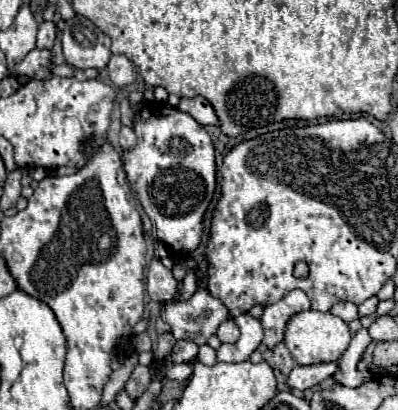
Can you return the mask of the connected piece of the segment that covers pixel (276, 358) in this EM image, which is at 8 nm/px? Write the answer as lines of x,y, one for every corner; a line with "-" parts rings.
264,343
258,345
258,349
250,355
250,361
252,361
252,363
266,361
272,369
282,371
284,375
288,375
288,373
294,369
294,365
296,365
294,359
292,359
292,355
290,355
290,351
288,351
288,347
286,347
284,343
276,345
274,349
268,349

